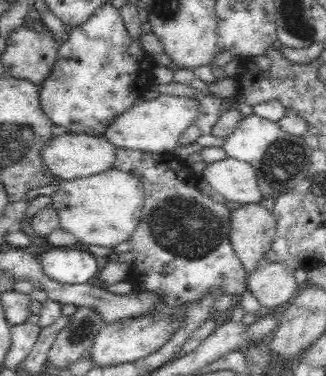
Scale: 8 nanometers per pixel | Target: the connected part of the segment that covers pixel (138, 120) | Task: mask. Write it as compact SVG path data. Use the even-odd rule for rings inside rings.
M161 94L151 100L137 101L127 111L115 117L105 136L115 148L127 148L147 153L172 154L177 146L179 135L195 121L197 113L197 98L181 98L171 94Z

